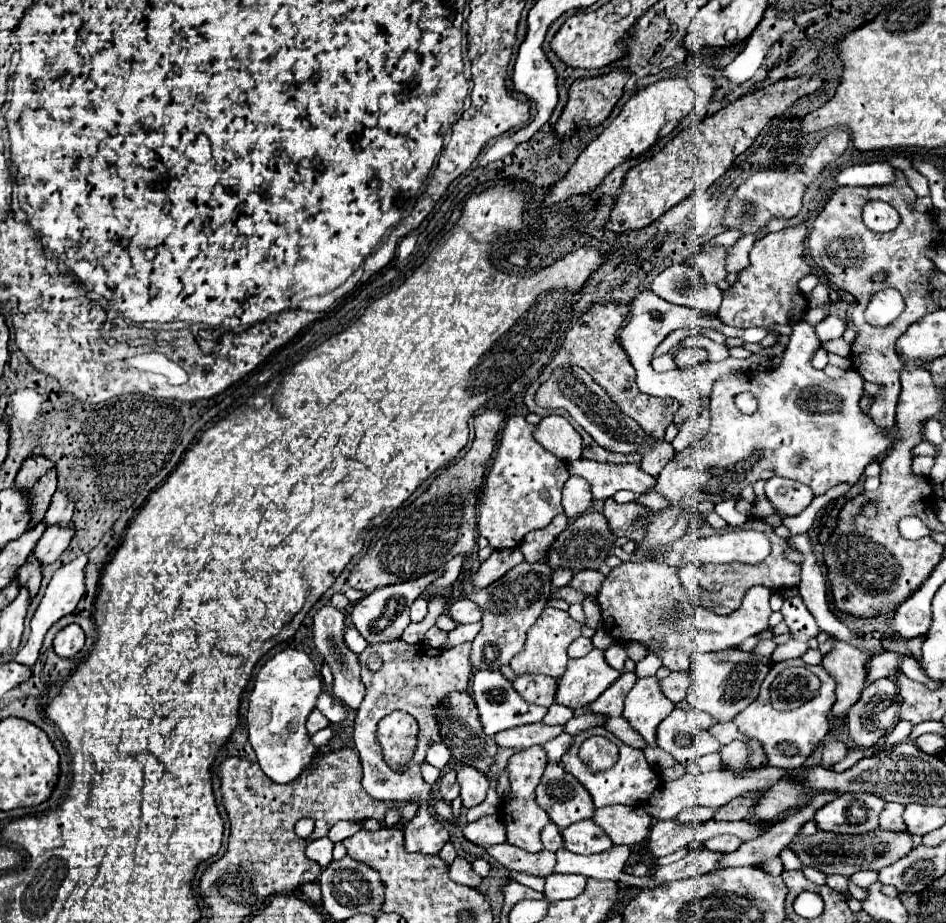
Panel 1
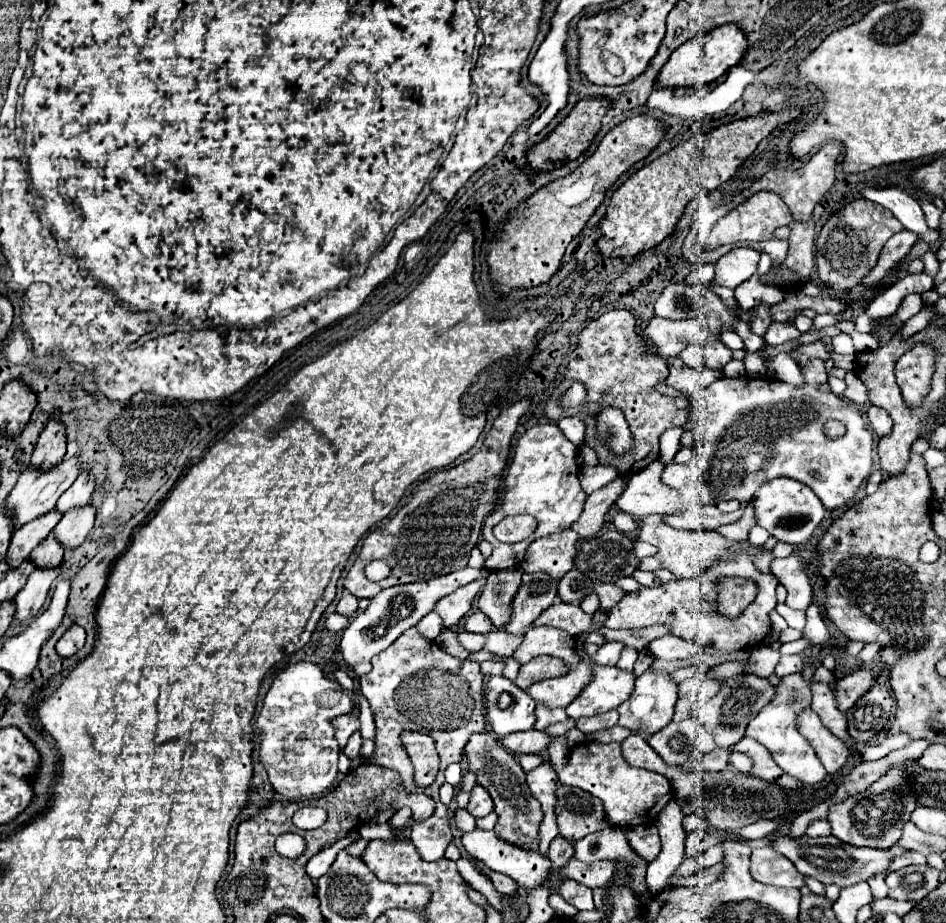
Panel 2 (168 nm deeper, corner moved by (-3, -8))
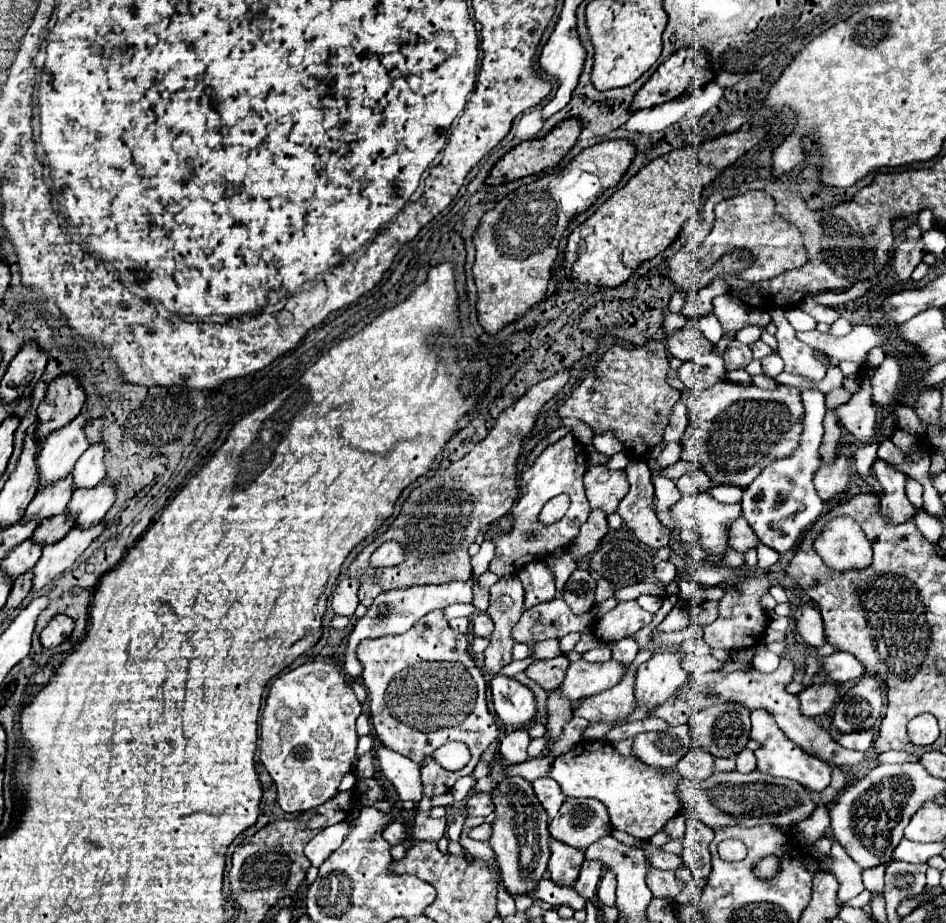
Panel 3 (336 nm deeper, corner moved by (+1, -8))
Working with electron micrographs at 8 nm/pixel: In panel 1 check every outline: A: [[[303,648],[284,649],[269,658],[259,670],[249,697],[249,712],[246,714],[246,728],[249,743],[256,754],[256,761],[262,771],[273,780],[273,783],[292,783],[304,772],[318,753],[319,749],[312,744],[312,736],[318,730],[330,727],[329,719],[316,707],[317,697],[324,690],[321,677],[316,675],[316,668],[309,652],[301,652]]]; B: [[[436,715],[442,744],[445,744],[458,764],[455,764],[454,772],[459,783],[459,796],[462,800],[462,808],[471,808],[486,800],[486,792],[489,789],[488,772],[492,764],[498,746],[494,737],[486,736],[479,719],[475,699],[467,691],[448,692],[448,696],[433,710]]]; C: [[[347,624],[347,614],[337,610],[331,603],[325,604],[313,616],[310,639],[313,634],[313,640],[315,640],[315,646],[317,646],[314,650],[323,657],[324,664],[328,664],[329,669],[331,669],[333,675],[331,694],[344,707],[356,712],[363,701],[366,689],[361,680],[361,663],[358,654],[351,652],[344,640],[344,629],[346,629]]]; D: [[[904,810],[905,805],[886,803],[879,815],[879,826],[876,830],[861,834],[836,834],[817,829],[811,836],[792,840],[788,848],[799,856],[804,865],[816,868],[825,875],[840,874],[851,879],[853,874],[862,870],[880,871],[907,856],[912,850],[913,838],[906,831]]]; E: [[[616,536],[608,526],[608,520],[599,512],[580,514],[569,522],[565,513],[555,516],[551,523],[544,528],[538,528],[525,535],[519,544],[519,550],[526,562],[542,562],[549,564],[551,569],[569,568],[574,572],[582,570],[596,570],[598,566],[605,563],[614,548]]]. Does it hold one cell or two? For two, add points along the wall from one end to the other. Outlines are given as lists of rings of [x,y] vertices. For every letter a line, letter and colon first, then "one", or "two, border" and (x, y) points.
A: two, border (315, 706), (305, 720), (305, 730), (311, 736)
B: two, border (458, 763), (471, 765), (487, 775)
C: one
D: two, border (878, 828), (892, 829), (905, 831)
E: two, border (568, 521), (544, 552), (544, 560)

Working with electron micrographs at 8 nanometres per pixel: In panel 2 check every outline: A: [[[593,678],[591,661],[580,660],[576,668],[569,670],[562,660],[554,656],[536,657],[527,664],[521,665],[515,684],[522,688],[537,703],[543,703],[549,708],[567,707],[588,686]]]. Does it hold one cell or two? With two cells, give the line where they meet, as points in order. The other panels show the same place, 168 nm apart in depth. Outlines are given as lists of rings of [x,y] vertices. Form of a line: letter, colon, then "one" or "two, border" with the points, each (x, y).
A: two, border (569, 670), (561, 675), (537, 681), (525, 691)

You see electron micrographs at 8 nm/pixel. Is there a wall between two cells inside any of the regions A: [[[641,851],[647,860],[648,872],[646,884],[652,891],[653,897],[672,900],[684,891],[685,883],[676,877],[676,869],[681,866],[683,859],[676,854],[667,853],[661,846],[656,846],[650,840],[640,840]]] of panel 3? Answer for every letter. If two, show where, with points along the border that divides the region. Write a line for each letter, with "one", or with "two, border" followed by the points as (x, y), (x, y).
A: two, border (648, 866), (662, 869), (675, 870)

